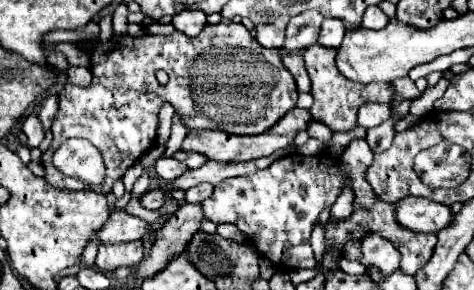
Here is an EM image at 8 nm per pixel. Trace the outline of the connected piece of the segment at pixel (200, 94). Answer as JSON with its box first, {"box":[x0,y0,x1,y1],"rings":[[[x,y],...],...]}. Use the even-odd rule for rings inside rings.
{"box":[42,23,298,195],"rings":[[[218,23],[218,25],[206,25],[200,35],[196,37],[184,37],[178,31],[170,35],[144,35],[144,37],[112,37],[108,43],[94,41],[88,49],[90,55],[90,67],[92,67],[92,83],[88,87],[76,87],[66,85],[62,93],[58,95],[58,111],[54,115],[52,123],[52,147],[42,155],[42,165],[46,169],[46,181],[54,187],[60,185],[60,189],[80,191],[84,189],[84,181],[76,181],[70,177],[62,177],[60,171],[52,165],[52,155],[60,147],[62,141],[70,137],[82,137],[88,139],[104,157],[106,165],[106,179],[104,185],[90,185],[92,191],[108,195],[112,191],[114,181],[122,179],[126,169],[136,163],[148,149],[154,145],[156,137],[156,125],[158,125],[158,111],[164,105],[164,101],[170,101],[178,113],[182,113],[188,129],[220,129],[236,135],[258,135],[268,131],[280,117],[284,117],[292,107],[296,107],[298,91],[296,83],[292,81],[292,75],[282,65],[280,53],[276,49],[264,49],[258,45],[258,41],[250,35],[250,31],[242,23]],[[232,37],[246,37],[246,45],[238,47]],[[164,69],[168,73],[168,83],[158,85],[156,71]]]}

